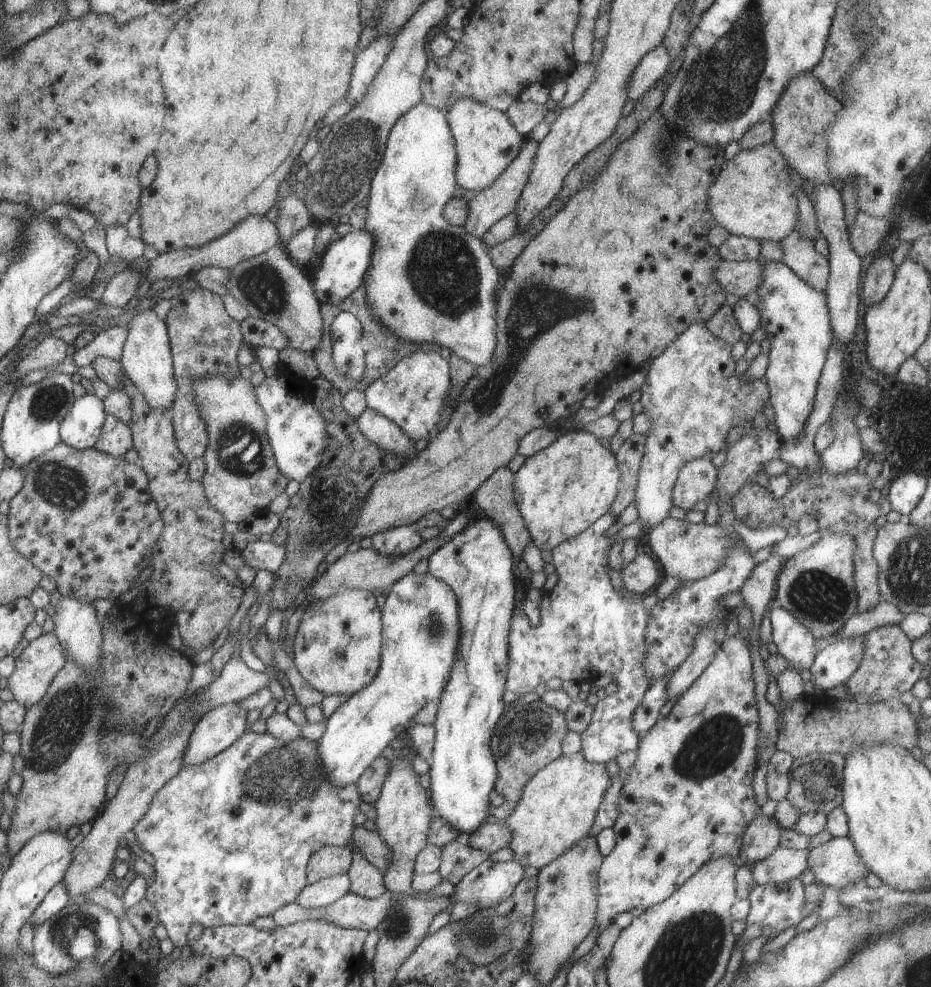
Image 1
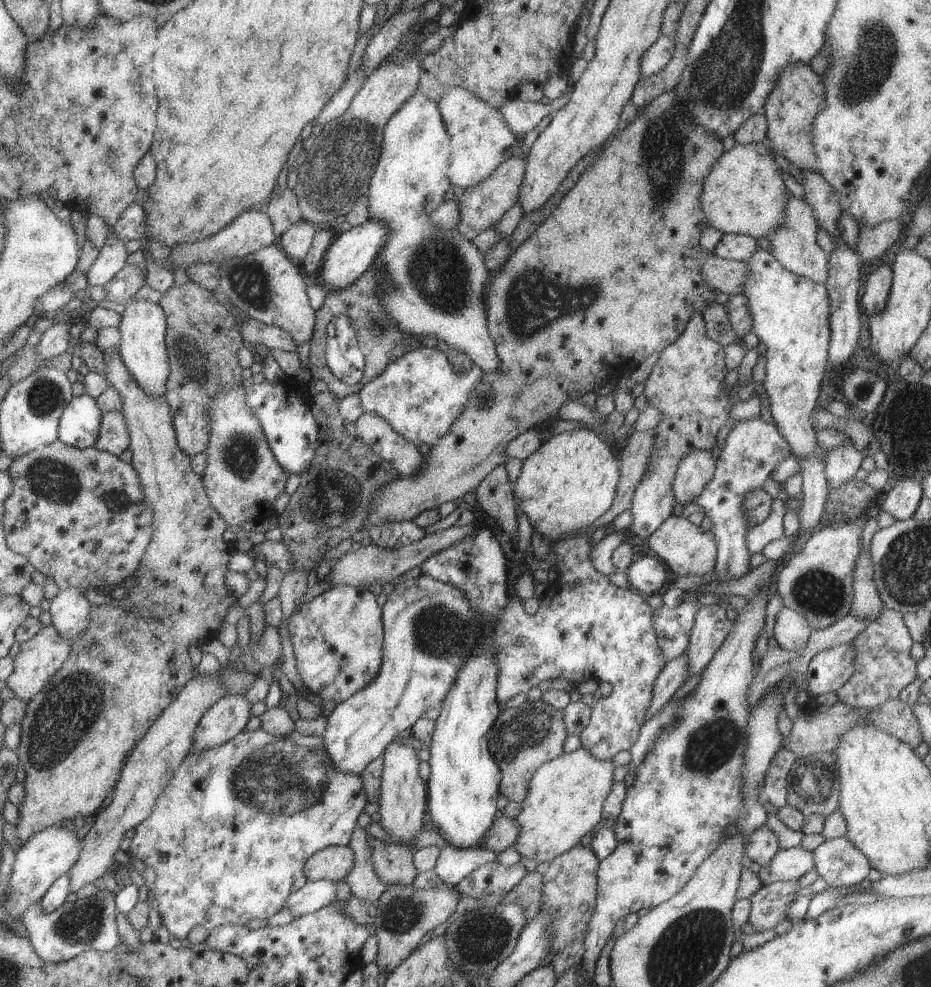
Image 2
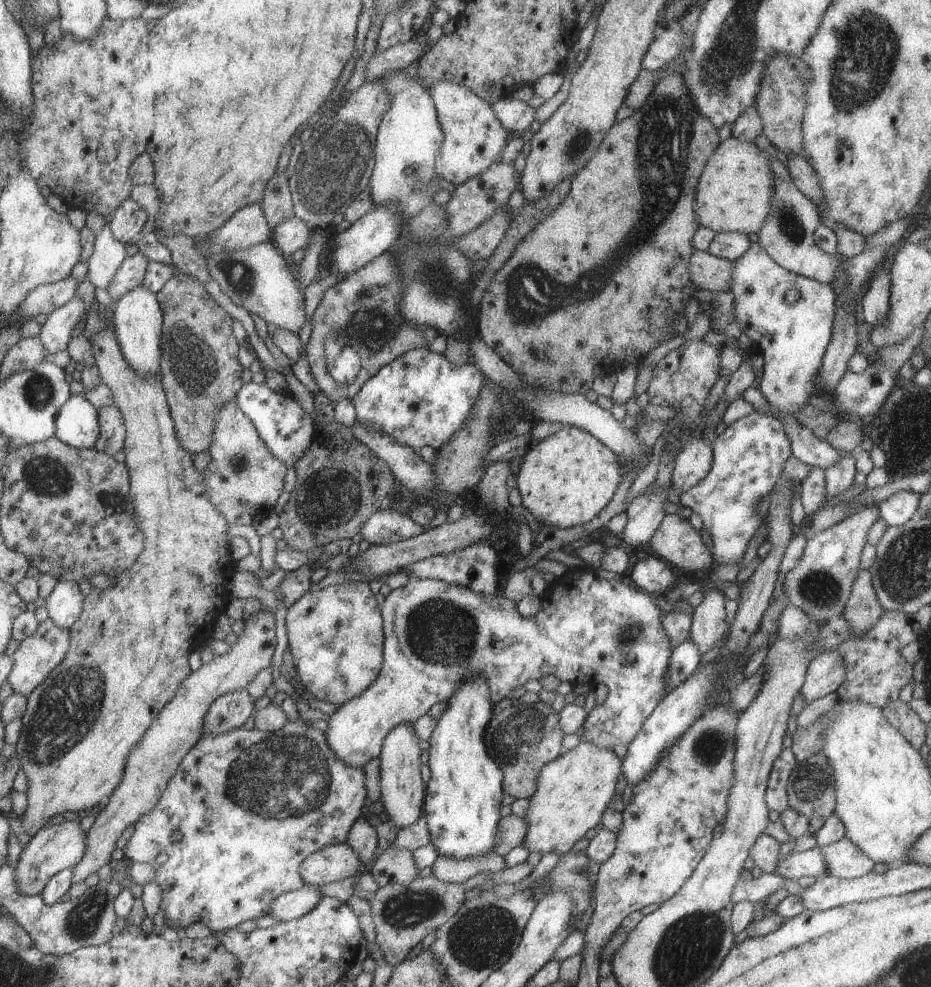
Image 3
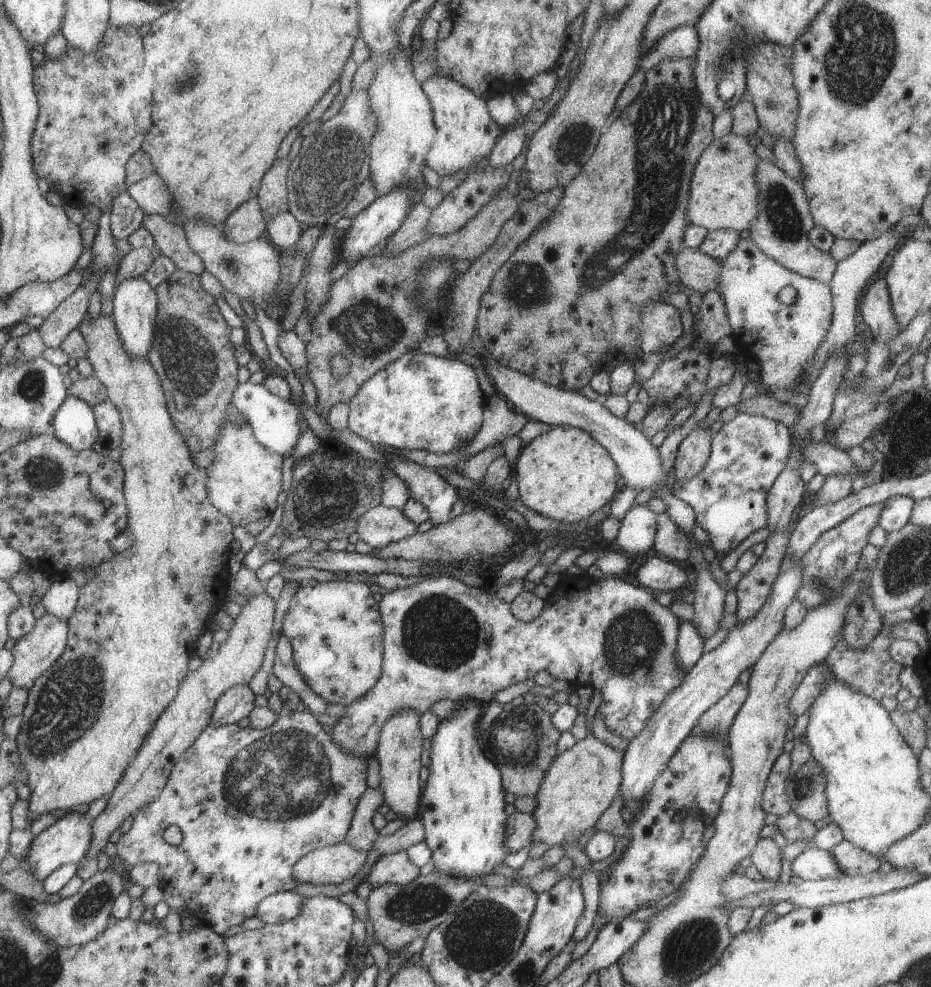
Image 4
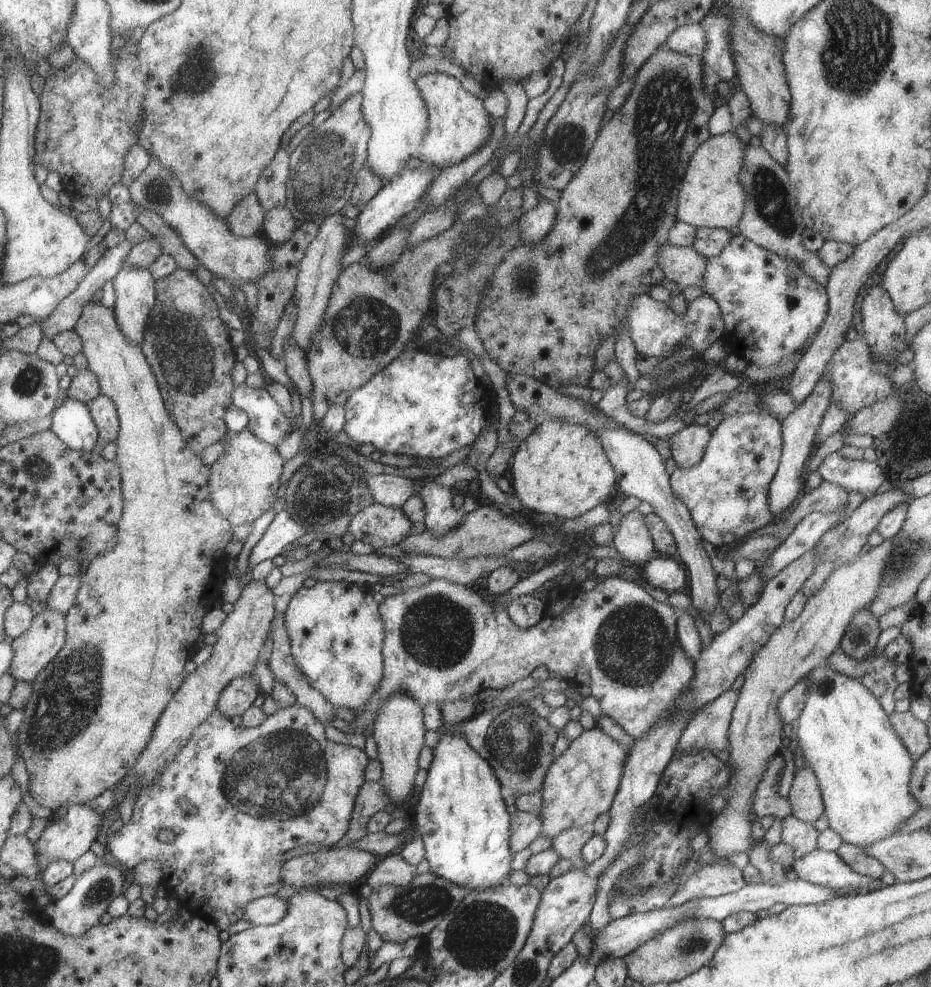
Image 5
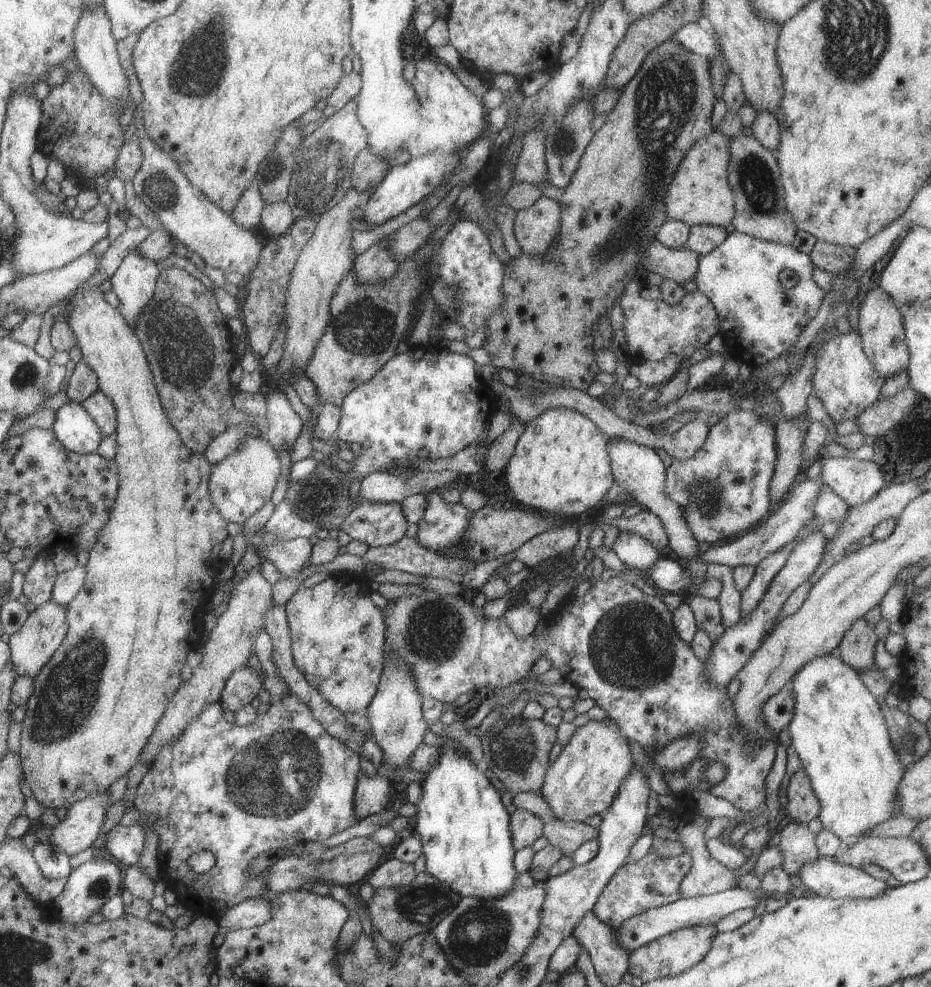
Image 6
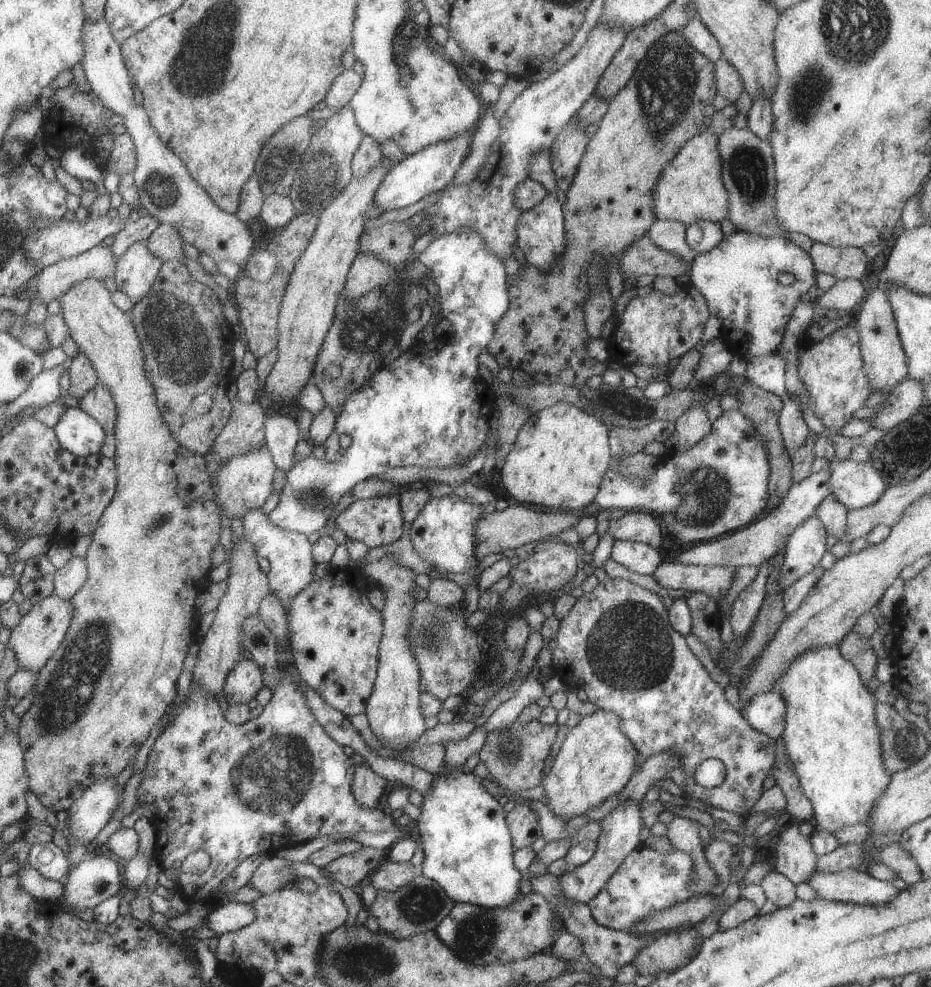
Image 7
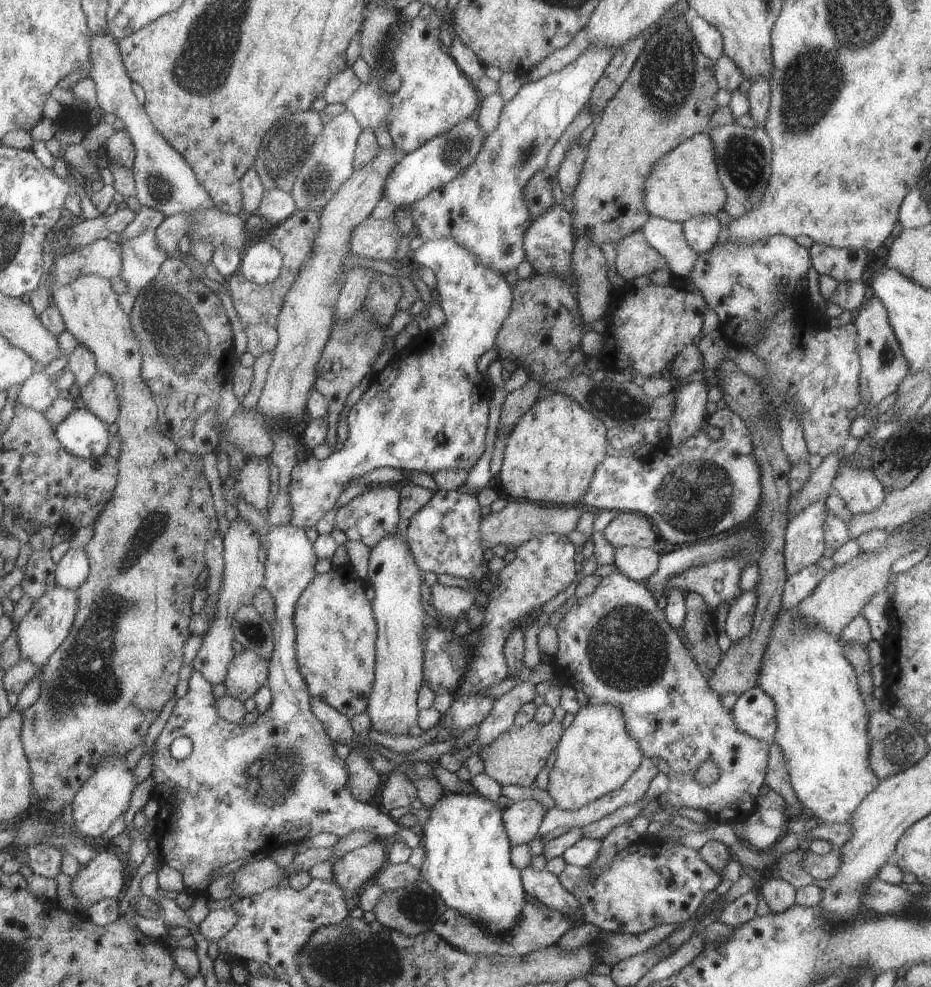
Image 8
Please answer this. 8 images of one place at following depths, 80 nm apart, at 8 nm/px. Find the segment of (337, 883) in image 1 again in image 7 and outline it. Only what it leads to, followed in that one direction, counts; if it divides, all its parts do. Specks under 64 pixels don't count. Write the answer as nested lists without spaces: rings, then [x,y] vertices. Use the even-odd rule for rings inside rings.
[[[230,900],[214,908],[206,917],[206,926],[219,934],[230,933],[251,925],[257,914],[252,903]]]

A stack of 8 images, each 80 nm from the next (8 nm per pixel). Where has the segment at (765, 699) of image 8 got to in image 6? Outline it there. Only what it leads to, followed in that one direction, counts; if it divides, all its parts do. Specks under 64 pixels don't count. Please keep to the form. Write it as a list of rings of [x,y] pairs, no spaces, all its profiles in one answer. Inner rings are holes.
[[[790,684],[771,696],[762,707],[763,719],[776,736],[795,714],[795,690]]]

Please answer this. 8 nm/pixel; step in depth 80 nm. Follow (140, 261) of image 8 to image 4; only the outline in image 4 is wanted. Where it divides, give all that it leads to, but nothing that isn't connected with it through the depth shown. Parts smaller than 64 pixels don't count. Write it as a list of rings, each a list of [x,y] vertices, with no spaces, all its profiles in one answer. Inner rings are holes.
[[[142,277],[125,279],[113,294],[112,317],[118,328],[120,339],[123,340],[124,350],[130,352],[134,358],[148,359],[148,352],[152,348],[157,332],[157,315],[159,314],[158,292]]]

